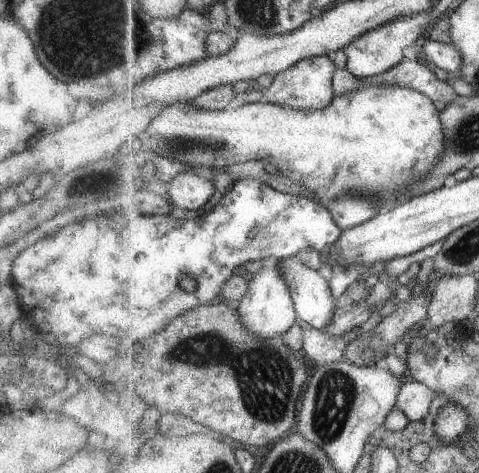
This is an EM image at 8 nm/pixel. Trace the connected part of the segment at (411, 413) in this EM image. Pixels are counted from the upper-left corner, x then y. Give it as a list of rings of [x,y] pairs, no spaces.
[[[409,379],[401,388],[397,407],[407,414],[411,422],[419,422],[429,414],[435,396],[435,392],[423,382]]]

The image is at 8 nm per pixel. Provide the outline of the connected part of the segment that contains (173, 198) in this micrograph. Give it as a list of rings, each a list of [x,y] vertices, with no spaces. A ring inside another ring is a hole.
[[[189,169],[169,180],[167,198],[179,208],[199,210],[203,208],[215,194],[213,181],[205,180],[193,174]]]

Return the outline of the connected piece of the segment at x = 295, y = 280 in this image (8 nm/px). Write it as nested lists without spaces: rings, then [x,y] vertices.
[[[279,259],[300,320],[323,330],[333,322],[339,300],[333,298],[331,279],[309,268],[301,259]]]

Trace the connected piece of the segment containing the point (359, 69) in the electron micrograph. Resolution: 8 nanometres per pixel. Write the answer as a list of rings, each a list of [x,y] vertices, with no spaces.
[[[429,8],[427,12],[409,16],[409,18],[401,18],[395,20],[391,24],[385,24],[383,28],[375,28],[367,34],[363,34],[361,38],[353,40],[349,46],[346,46],[343,51],[348,59],[346,68],[358,78],[373,78],[377,75],[382,75],[387,70],[391,70],[394,66],[399,66],[405,56],[403,50],[408,46],[420,44],[427,34],[427,31],[432,26],[433,8]]]

